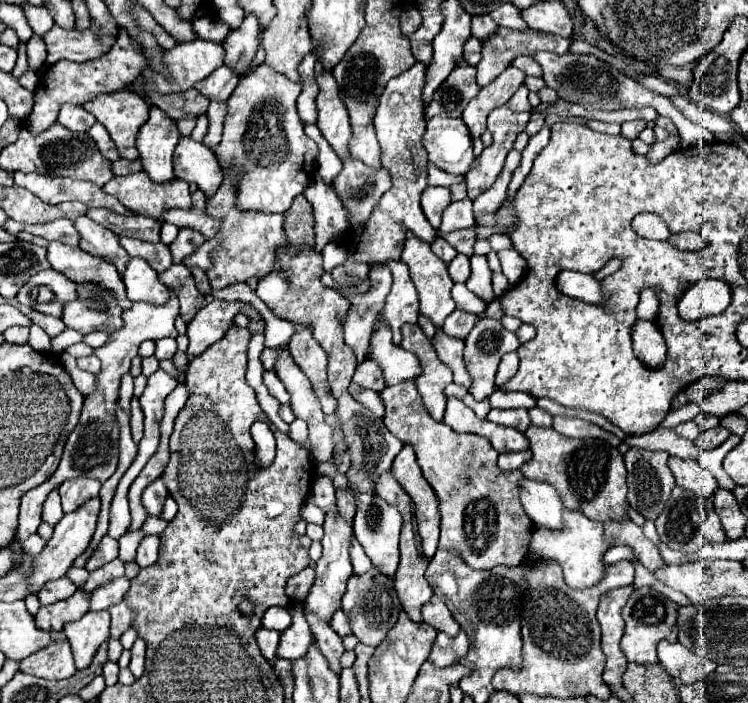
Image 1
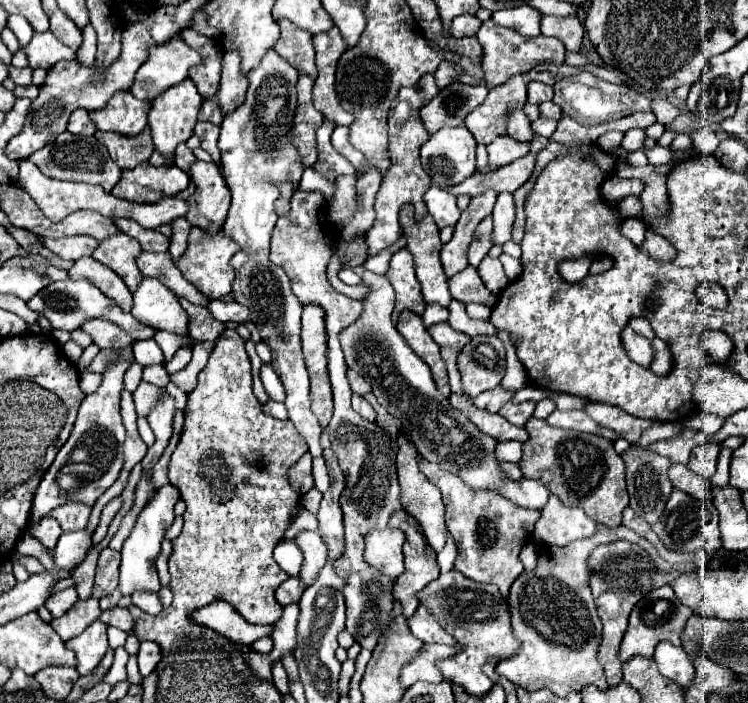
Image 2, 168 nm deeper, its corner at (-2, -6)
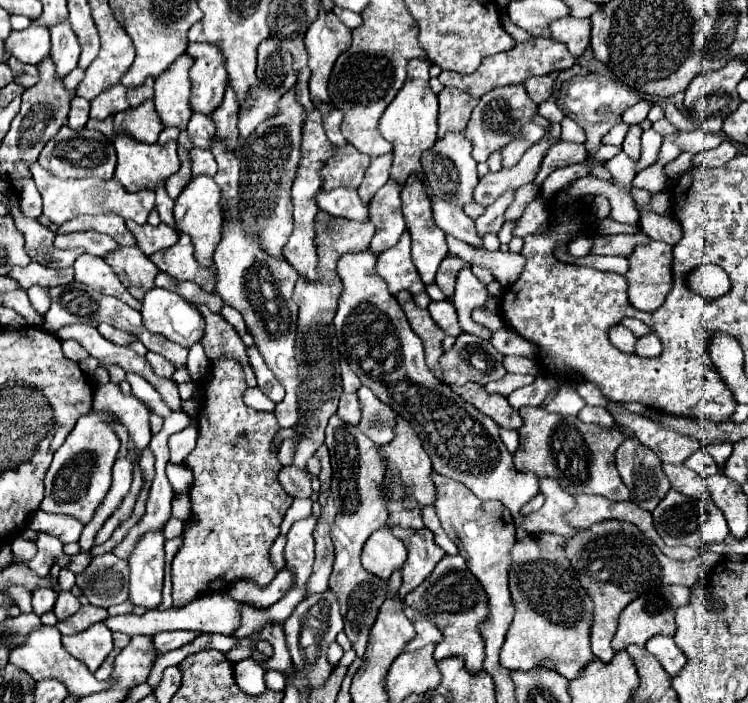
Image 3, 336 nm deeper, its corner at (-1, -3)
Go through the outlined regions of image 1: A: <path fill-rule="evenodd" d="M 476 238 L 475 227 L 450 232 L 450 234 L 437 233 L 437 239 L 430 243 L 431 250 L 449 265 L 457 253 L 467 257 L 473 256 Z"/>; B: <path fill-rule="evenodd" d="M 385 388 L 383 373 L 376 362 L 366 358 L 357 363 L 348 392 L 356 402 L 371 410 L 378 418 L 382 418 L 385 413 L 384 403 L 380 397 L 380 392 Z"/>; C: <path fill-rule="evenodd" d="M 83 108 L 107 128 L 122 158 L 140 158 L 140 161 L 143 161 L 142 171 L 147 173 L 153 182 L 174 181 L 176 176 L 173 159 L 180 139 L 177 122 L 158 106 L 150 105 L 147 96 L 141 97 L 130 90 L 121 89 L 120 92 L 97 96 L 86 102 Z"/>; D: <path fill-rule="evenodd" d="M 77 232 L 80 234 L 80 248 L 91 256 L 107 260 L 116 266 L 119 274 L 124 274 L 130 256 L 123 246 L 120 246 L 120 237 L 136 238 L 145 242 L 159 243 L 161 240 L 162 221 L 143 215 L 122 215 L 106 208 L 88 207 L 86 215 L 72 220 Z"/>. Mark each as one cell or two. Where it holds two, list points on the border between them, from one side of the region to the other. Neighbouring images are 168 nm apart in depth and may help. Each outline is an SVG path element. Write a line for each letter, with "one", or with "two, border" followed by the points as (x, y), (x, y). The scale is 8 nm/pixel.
A: two, border (437, 238), (445, 239), (458, 252)
B: two, border (352, 381), (366, 387), (379, 393)
C: two, border (150, 105), (148, 107), (148, 117), (138, 129), (135, 140), (136, 150), (140, 157)
D: two, border (86, 215), (103, 225), (120, 236)

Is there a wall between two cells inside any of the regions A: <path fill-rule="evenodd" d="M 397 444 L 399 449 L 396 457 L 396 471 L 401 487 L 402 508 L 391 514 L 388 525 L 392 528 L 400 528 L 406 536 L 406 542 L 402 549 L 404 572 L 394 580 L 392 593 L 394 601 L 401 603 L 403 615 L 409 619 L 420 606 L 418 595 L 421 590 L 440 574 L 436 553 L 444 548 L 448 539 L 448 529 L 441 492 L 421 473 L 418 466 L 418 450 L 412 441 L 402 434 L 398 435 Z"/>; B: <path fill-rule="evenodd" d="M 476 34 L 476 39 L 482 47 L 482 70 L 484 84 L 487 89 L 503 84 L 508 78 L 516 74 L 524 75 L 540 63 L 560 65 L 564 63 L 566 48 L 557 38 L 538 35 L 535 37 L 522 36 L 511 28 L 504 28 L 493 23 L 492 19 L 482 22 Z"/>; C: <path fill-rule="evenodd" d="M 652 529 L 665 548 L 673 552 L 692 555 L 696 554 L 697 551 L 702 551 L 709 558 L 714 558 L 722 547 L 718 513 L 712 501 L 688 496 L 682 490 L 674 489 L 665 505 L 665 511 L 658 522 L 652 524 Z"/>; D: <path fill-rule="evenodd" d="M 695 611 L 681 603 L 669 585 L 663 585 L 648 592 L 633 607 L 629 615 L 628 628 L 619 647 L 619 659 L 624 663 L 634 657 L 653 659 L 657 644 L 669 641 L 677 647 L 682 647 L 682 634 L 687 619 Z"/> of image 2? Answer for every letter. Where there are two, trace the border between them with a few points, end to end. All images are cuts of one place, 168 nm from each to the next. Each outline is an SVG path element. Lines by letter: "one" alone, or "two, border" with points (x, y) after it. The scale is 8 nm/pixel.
A: two, border (402, 508), (420, 526), (426, 544), (435, 553)
B: one
C: one
D: one

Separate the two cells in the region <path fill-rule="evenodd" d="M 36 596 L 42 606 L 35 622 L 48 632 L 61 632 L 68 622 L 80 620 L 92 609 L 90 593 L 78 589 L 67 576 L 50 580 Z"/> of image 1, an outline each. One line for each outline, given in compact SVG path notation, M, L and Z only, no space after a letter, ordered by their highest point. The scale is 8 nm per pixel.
M63 576L47 582L36 596L41 605L48 606L48 604L55 604L60 600L67 600L67 598L75 594L76 590L78 590L77 586L67 576Z
M78 589L67 600L60 600L55 604L41 606L35 615L37 628L48 632L61 632L68 622L80 620L83 615L90 612L90 593Z

